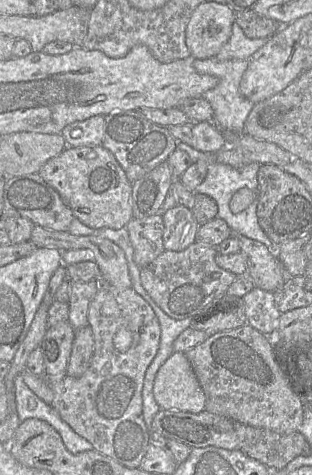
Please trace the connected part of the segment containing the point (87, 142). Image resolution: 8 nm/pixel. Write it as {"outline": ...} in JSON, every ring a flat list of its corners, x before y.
{"outline":[[93,116,65,126,61,135,69,147,100,146,104,132,104,116]]}

